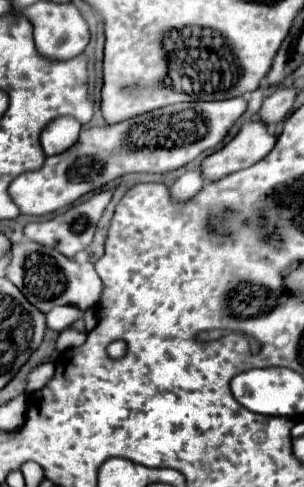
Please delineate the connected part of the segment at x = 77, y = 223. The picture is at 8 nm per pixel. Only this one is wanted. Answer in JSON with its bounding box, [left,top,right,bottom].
[25,188,115,258]

